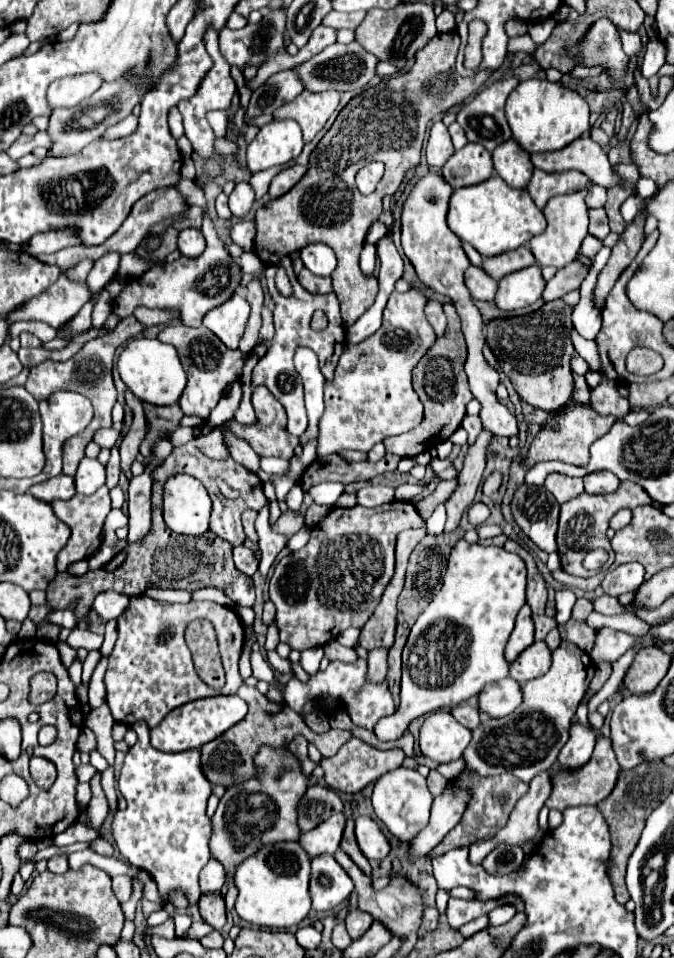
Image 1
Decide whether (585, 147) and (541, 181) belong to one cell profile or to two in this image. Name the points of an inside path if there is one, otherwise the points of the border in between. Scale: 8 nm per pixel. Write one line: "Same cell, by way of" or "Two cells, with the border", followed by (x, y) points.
Two cells, with the border (535, 169), (540, 169), (544, 172), (549, 173), (562, 173), (573, 169), (579, 170), (580, 172), (586, 174), (589, 180)

